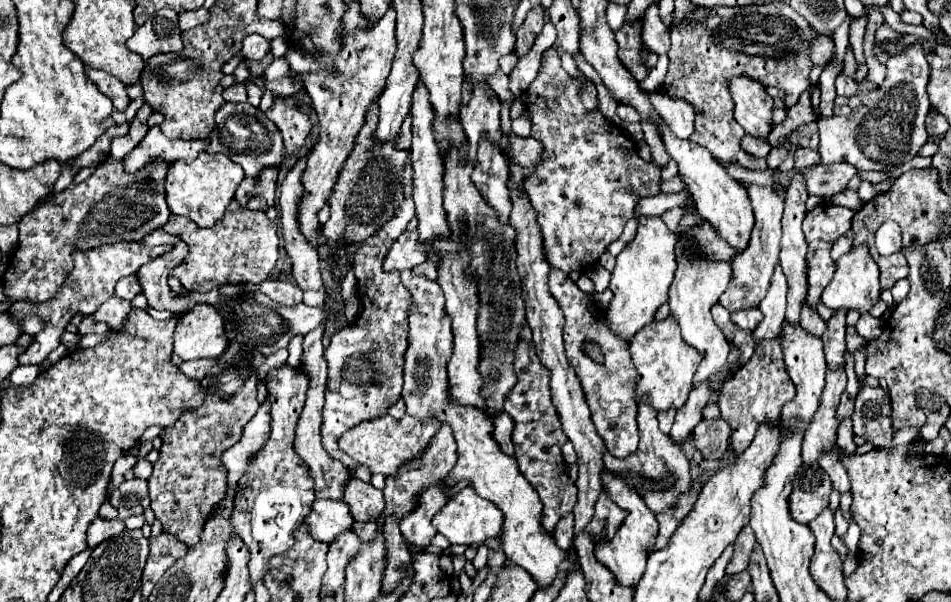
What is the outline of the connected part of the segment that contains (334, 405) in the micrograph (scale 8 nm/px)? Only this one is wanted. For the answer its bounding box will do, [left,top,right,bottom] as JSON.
[322,158,416,470]

